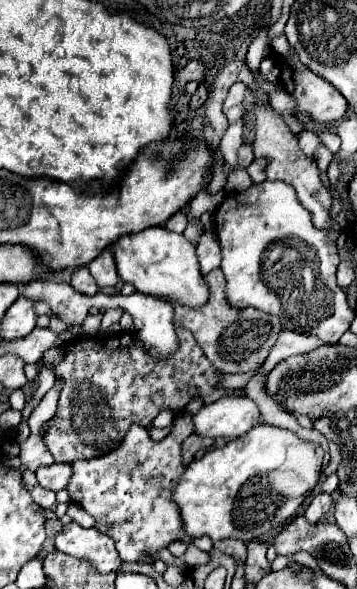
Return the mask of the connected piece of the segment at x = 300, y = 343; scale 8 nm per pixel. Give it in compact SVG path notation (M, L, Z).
M282 330L270 356L266 358L266 362L262 364L262 370L266 370L266 374L282 360L286 360L288 356L296 356L302 352L312 352L314 348L324 348L330 346L326 342L320 342L316 336L306 336L306 334L298 334L292 330Z

